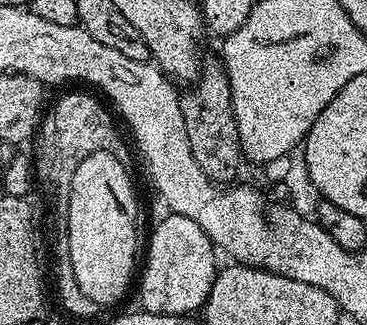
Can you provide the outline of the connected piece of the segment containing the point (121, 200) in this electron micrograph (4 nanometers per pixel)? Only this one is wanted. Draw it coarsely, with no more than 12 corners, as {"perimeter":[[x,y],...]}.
{"perimeter":[[117,155],[75,168],[71,268],[99,308],[139,266],[137,190]]}

